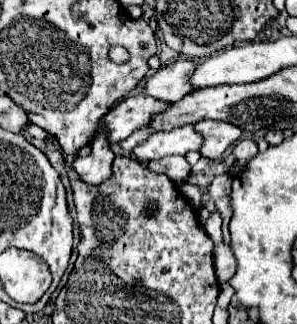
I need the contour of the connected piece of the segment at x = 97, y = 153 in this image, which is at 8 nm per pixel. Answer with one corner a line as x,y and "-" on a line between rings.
98,135
90,147
92,147
90,157
76,159
74,171
88,185
102,185
102,181
110,179
112,175
112,161
116,155
108,145
106,135

